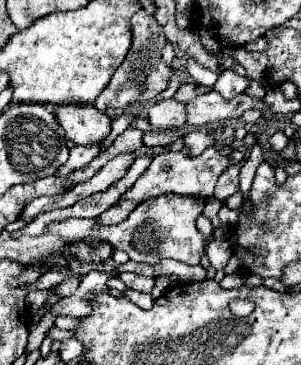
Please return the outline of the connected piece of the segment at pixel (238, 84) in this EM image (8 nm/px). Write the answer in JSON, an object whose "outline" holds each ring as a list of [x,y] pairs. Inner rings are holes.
{"outline":[[[223,70],[223,72],[219,74],[219,80],[215,82],[213,90],[217,90],[219,94],[223,94],[223,98],[229,100],[229,98],[233,98],[235,94],[245,92],[247,84],[249,84],[249,82],[247,82],[243,76],[235,74],[233,70]]]}

